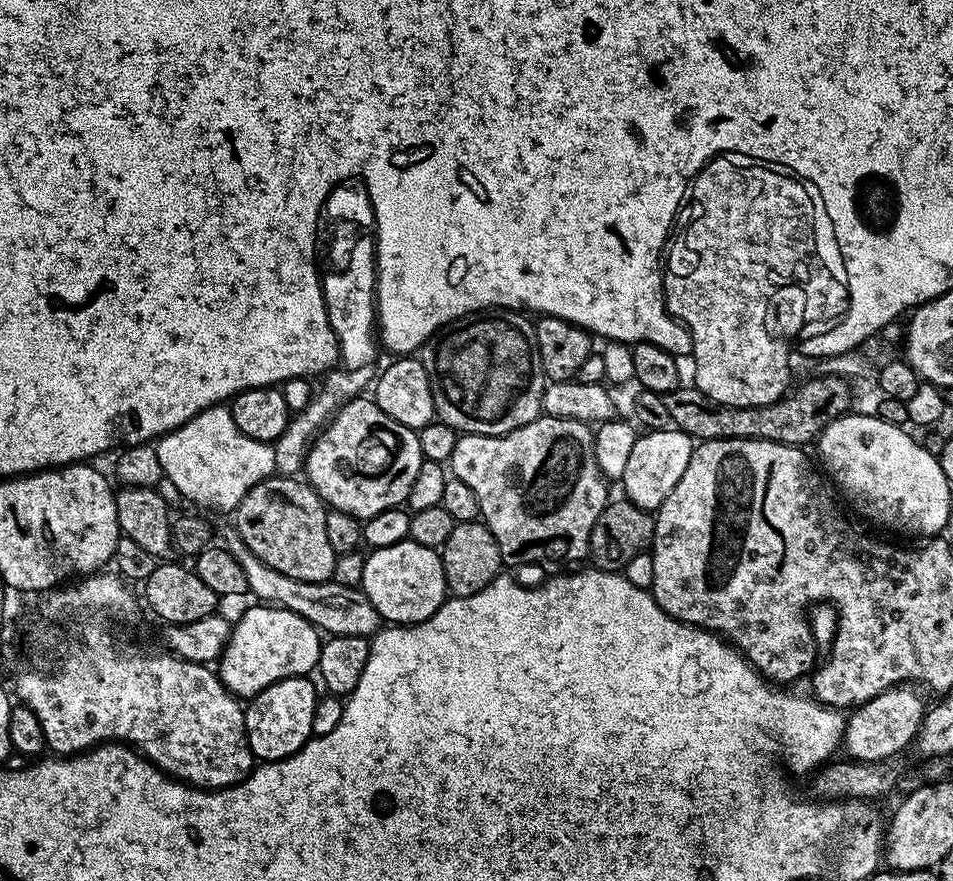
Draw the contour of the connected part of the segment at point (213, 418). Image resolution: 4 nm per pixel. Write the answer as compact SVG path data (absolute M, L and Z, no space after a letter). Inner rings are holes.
M217 406L202 410L190 422L178 426L172 432L165 432L155 441L154 447L158 454L158 462L162 462L164 480L172 483L182 495L204 508L217 508L220 512L231 513L240 503L242 498L258 482L267 480L276 472L274 466L274 450L272 444L258 442L254 438L246 438L238 426L234 426L231 407Z

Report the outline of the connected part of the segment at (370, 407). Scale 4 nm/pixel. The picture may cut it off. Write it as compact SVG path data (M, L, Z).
M364 399L347 400L336 411L324 431L312 441L308 457L304 459L303 471L307 483L311 484L331 511L345 512L361 522L374 514L382 514L382 510L401 507L407 501L410 486L414 486L414 478L418 478L418 470L425 460L417 429L402 426L402 422L394 422L390 414L376 405L375 399Z

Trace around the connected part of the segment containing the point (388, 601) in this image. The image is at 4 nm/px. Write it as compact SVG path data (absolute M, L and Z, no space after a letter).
M409 539L369 551L364 562L362 590L385 621L396 626L420 624L433 616L446 599L440 553Z

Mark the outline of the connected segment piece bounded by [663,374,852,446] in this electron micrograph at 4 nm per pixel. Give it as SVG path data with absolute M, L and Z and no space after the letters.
M819 374L813 380L808 380L800 389L789 391L780 400L775 400L766 406L726 406L722 402L714 402L706 394L702 394L699 388L683 388L679 386L672 392L663 395L666 402L666 410L670 410L672 424L692 437L693 441L705 440L765 440L766 442L778 442L779 444L791 444L793 446L808 446L819 437L830 422L845 415L852 404L852 388L847 379L842 376L830 376Z

